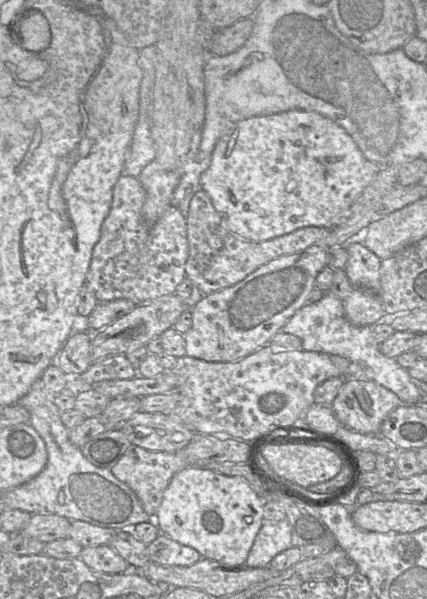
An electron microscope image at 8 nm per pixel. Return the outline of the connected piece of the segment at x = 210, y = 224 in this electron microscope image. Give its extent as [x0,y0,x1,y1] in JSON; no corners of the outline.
[186,189,323,295]

